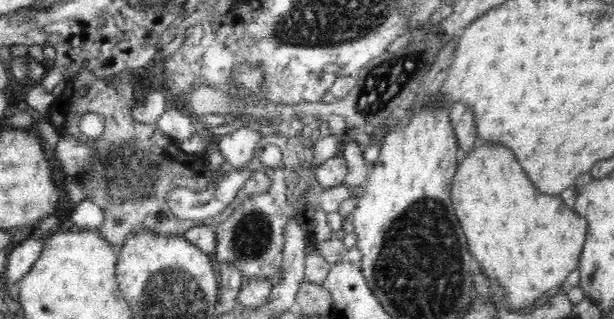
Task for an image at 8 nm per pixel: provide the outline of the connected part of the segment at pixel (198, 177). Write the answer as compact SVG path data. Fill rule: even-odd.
M81 68L73 78L71 78L65 86L64 92L64 114L49 114L50 122L54 130L59 136L71 136L93 154L88 162L88 168L84 168L81 173L76 174L80 186L86 190L88 199L95 202L106 215L106 225L104 229L98 232L111 244L114 250L121 248L126 235L134 229L152 229L152 231L164 235L184 234L188 228L193 226L211 226L216 228L217 225L224 222L236 208L238 208L244 199L248 197L266 192L271 185L271 180L264 171L254 170L252 176L246 180L242 188L239 190L235 199L220 214L208 217L207 219L184 220L172 213L170 205L168 205L168 194L174 188L189 188L195 191L201 191L208 187L208 182L216 176L216 172L212 171L211 165L208 164L205 153L191 154L186 153L181 148L181 142L172 138L168 133L160 130L156 123L142 124L134 120L132 116L134 101L134 90L136 90L136 76L132 71L123 70L117 75L98 76L92 69ZM87 88L86 96L80 95L80 90ZM96 112L106 116L106 128L103 135L96 140L86 138L79 129L79 120L83 114Z

